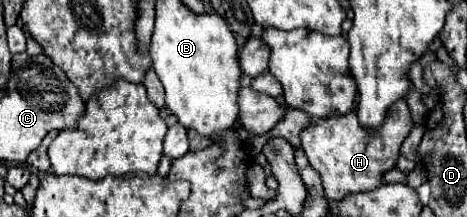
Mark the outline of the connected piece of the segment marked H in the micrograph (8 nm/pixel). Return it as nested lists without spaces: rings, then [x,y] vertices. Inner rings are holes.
[[[401,101],[401,109],[397,109],[401,119],[393,119],[397,131],[385,131],[385,137],[371,137],[359,121],[357,113],[345,115],[345,119],[333,119],[333,123],[315,123],[315,127],[307,127],[301,133],[303,151],[309,159],[309,165],[319,173],[323,183],[323,197],[327,201],[343,201],[347,195],[373,191],[383,185],[383,173],[397,167],[399,149],[405,137],[411,131],[411,117],[407,103]]]

